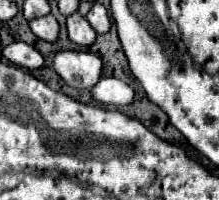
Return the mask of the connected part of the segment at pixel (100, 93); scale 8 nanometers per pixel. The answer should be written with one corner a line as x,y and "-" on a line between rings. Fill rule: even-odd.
103,77
101,83
95,85
91,95
93,95
93,99
97,99
109,107
129,105
133,101
133,89
125,81
113,79
113,77

